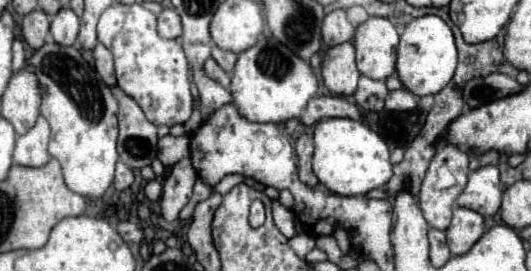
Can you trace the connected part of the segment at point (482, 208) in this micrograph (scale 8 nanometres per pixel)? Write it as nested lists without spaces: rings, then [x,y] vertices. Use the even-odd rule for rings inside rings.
[[[494,165],[480,167],[470,173],[468,185],[458,197],[460,207],[468,207],[484,217],[496,215],[502,201],[500,189],[500,173]]]

